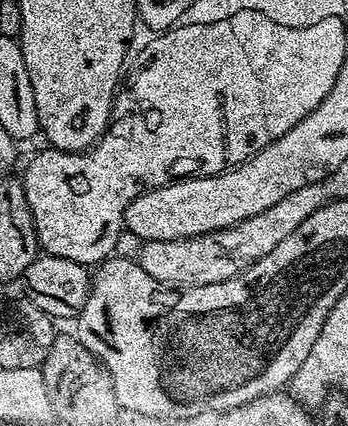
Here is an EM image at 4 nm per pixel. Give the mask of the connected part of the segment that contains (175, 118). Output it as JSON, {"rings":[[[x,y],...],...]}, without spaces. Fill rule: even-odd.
{"rings":[[[197,20],[191,22],[172,23],[175,28],[174,34],[168,37],[154,38],[152,41],[153,52],[149,58],[149,69],[140,73],[129,74],[129,83],[122,85],[117,91],[117,97],[113,99],[113,112],[109,115],[107,132],[102,134],[99,141],[87,150],[80,152],[75,150],[45,151],[42,154],[34,153],[29,162],[29,167],[23,173],[23,185],[27,204],[33,213],[33,227],[37,233],[37,245],[42,251],[56,258],[71,260],[86,268],[96,267],[114,253],[113,250],[125,230],[125,210],[136,200],[139,195],[146,194],[149,190],[157,190],[163,185],[186,178],[210,178],[212,174],[224,174],[225,170],[221,164],[221,120],[219,120],[219,94],[223,92],[223,82],[229,82],[229,76],[241,74],[241,62],[197,62],[197,50],[202,43],[197,39]]]}

